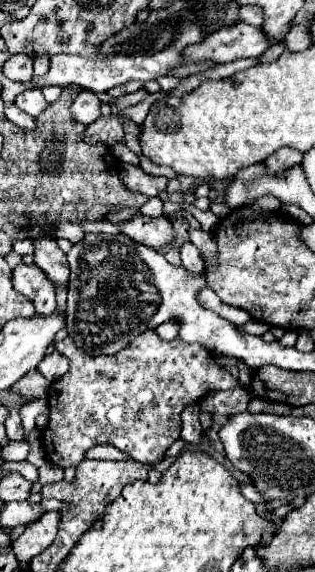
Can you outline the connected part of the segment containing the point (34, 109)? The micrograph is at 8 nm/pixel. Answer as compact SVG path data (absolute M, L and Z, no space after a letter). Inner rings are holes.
M38 88L24 90L22 94L16 96L16 106L18 106L22 112L30 114L30 116L38 116L38 114L46 108L46 104L48 104L48 102L44 100L42 90L38 90Z

